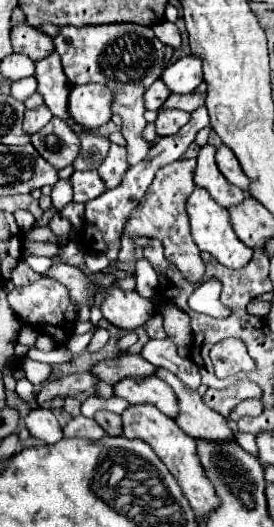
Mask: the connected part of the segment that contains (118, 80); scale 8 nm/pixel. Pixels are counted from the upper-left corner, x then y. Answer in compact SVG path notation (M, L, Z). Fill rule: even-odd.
M108 24L108 26L64 26L60 28L60 34L54 38L56 44L56 52L60 54L62 66L64 66L64 74L68 76L68 80L72 84L88 84L88 82L98 82L108 86L114 94L116 94L116 106L114 106L114 114L120 114L124 124L122 124L122 134L128 142L126 150L128 150L128 164L134 166L138 162L142 162L150 150L150 144L142 138L142 130L146 126L144 120L144 92L148 90L148 86L158 80L164 72L164 66L168 66L174 48L162 44L150 26L140 26L140 24Z

